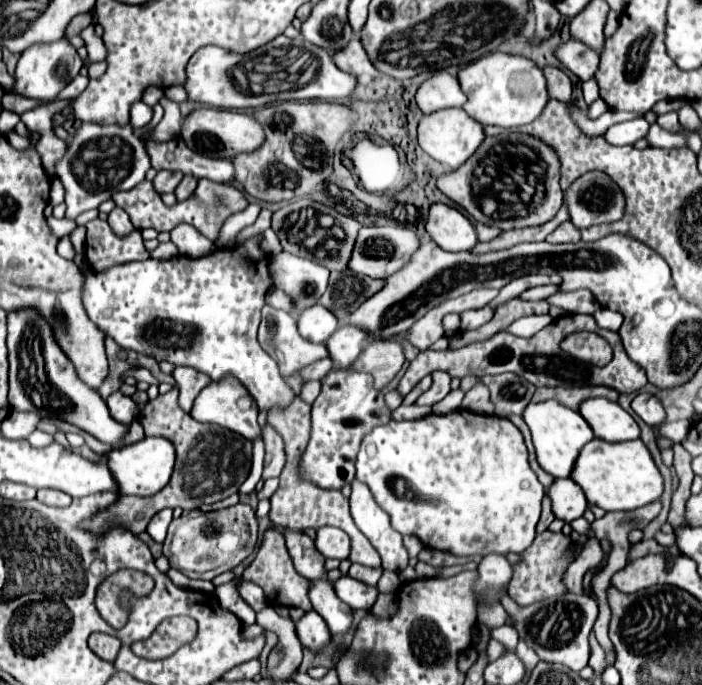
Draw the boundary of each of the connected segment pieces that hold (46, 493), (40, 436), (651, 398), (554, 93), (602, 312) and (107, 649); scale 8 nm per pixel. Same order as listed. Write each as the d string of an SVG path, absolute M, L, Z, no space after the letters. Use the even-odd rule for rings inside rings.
M39 489L37 499L45 505L51 505L51 507L67 507L71 503L71 497L67 493L55 491L55 489Z
M35 431L35 433L29 435L29 443L31 443L33 447L47 447L47 445L51 445L53 441L55 441L53 435L43 433L43 431Z
M639 393L639 395L631 401L631 409L633 409L647 425L651 425L651 427L663 423L665 417L667 417L661 401L659 401L655 395L651 395L651 393Z
M543 67L543 75L547 79L549 97L567 103L571 99L571 81L569 81L569 77L557 67Z
M599 307L593 317L595 317L595 321L597 321L597 325L599 325L601 329L609 329L609 331L619 331L619 327L621 327L621 323L623 323L623 317L621 317L619 313L607 311L607 309L603 309L603 307Z
M93 633L89 637L89 647L105 661L113 663L119 651L119 639L113 639L111 635L101 635L101 633Z

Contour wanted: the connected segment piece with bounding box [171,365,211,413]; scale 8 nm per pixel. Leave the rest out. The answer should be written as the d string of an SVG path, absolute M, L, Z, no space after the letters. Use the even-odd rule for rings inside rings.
M177 365L171 375L173 375L173 379L175 379L177 387L179 387L179 403L181 403L181 407L189 413L191 407L193 407L195 397L199 395L199 391L201 391L211 379L209 379L205 373L195 371L193 367L181 367L181 365Z

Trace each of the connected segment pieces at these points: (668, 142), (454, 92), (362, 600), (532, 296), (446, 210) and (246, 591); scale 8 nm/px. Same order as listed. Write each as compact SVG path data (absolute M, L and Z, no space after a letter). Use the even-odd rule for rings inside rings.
M653 123L645 135L647 143L651 147L661 147L661 149L671 149L671 147L681 147L685 145L685 135L681 133L669 133L665 129L661 129L657 123Z
M439 71L419 85L415 103L425 115L429 115L447 107L461 107L465 103L465 95L457 83L457 77L447 71Z
M343 575L337 579L337 583L333 583L333 589L337 593L337 597L347 603L353 609L365 609L369 611L373 607L373 603L377 601L377 589L369 587L349 575Z
M547 285L547 287L531 287L531 289L523 291L519 297L523 301L539 301L539 299L545 299L545 297L549 297L553 293L557 293L557 287L555 285Z
M433 203L429 207L425 229L431 239L445 251L467 251L477 243L477 233L471 221L461 211L445 203Z
M239 579L237 591L239 591L239 595L241 595L255 611L261 611L261 609L267 607L267 599L265 599L265 595L263 595L263 591L261 591L259 585L255 585L255 583L251 583L251 581L245 581L245 579Z

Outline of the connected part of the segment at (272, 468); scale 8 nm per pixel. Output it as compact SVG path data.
M267 425L263 429L263 441L265 441L265 467L263 467L263 479L279 477L281 469L285 465L285 447L281 443L281 437Z

